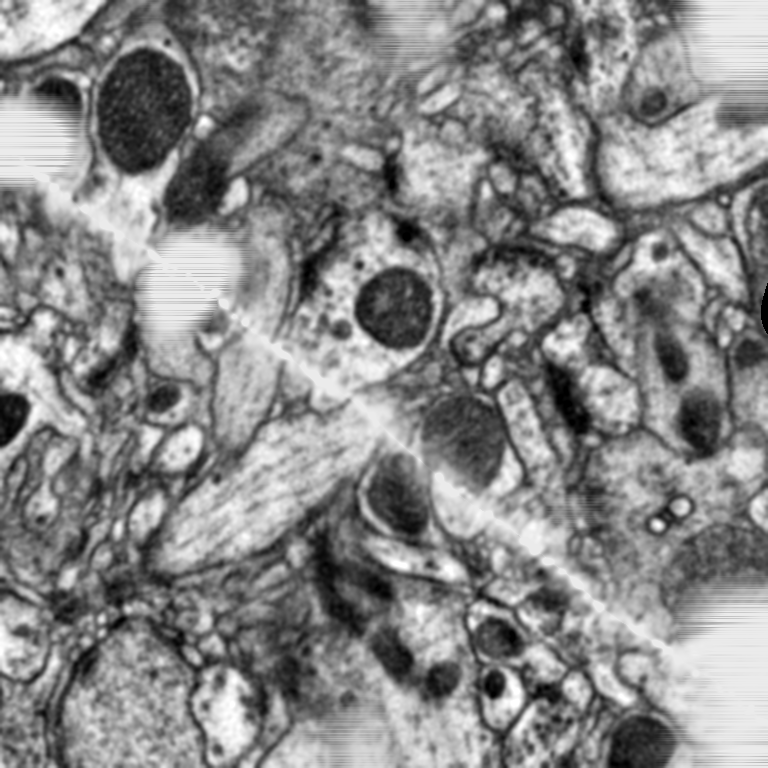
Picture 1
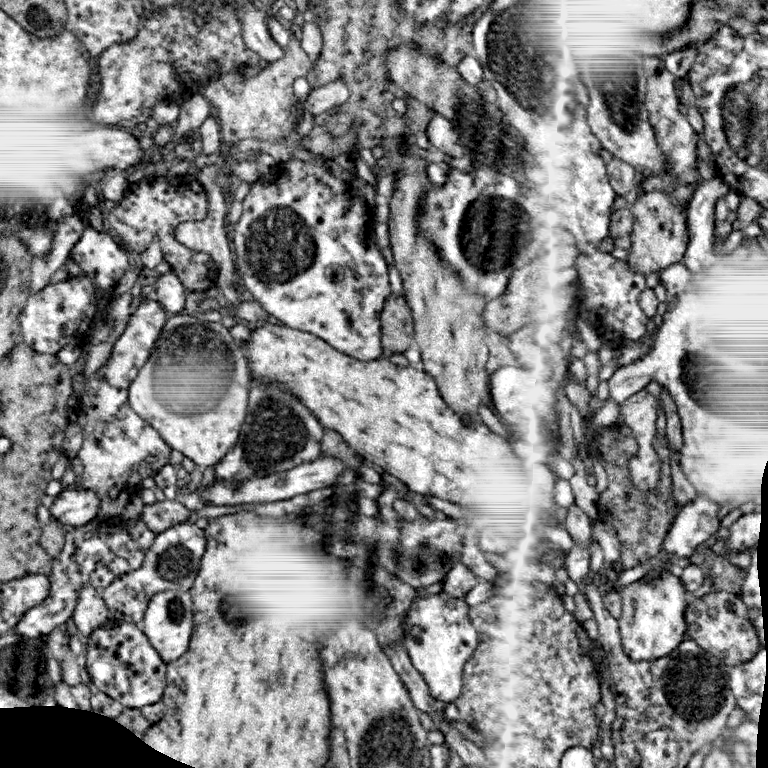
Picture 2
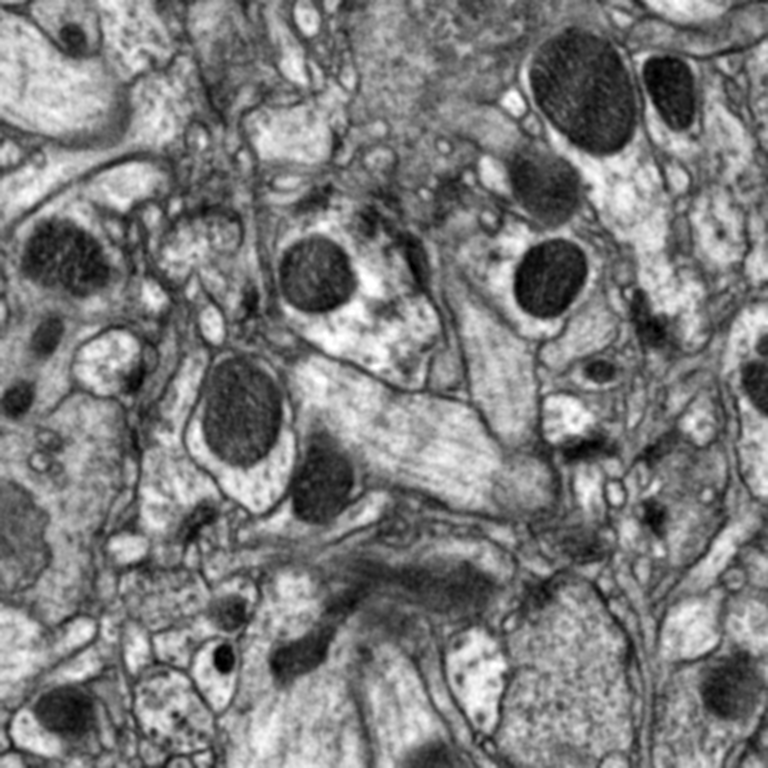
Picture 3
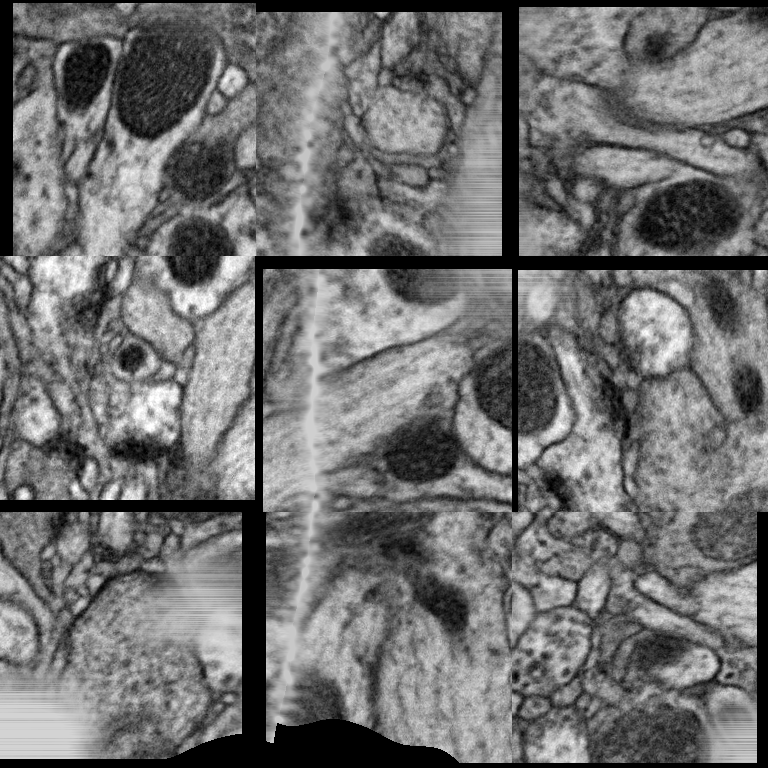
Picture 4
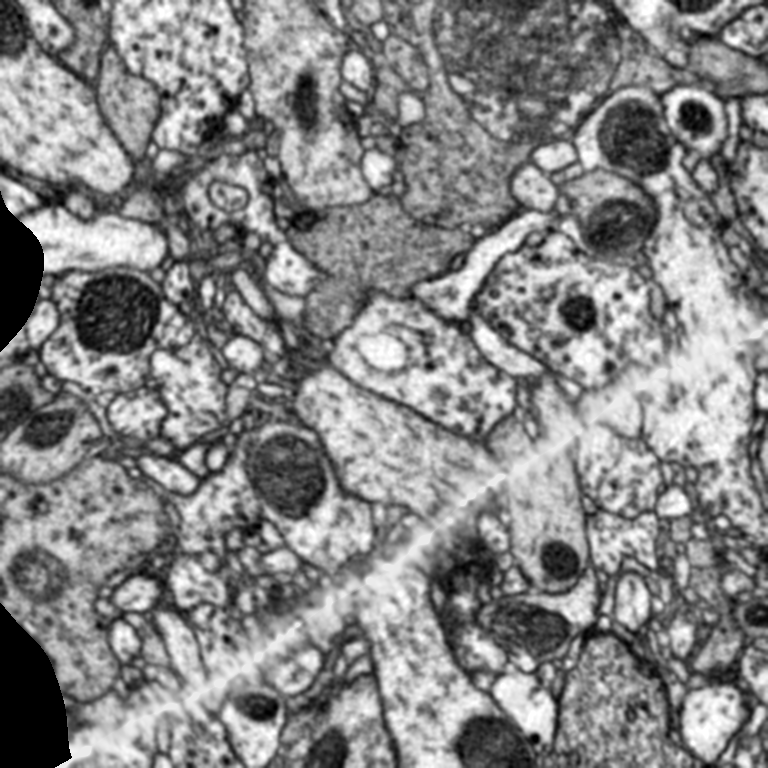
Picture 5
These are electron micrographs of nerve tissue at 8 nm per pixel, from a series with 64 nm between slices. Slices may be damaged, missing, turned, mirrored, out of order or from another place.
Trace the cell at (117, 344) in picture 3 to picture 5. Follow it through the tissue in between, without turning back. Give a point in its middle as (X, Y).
(136, 413)

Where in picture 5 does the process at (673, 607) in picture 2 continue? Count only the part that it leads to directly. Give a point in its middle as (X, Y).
(709, 717)

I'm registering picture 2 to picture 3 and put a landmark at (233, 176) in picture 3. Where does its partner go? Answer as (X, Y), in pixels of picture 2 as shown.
(198, 148)

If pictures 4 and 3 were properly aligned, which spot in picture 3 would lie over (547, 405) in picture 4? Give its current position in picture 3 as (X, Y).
(212, 432)

